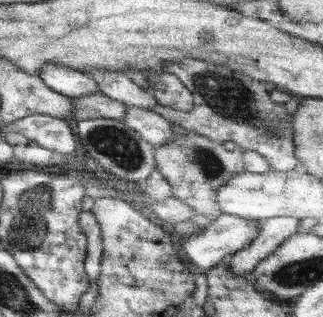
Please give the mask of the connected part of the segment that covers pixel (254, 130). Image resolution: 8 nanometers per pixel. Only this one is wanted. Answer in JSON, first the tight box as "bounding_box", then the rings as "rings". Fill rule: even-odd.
{"bounding_box":[160,58,301,173],"rings":[[[196,58],[170,62],[170,64],[166,64],[160,70],[176,74],[194,94],[196,108],[193,110],[189,112],[177,112],[175,109],[165,110],[165,116],[167,116],[169,122],[178,124],[187,132],[206,136],[213,142],[218,142],[219,144],[235,142],[237,146],[243,147],[247,151],[261,153],[266,158],[265,162],[269,162],[269,170],[271,172],[285,173],[301,169],[298,155],[296,154],[293,113],[287,112],[283,104],[273,102],[271,93],[263,87],[260,80],[235,72],[226,66],[197,60]]]}

